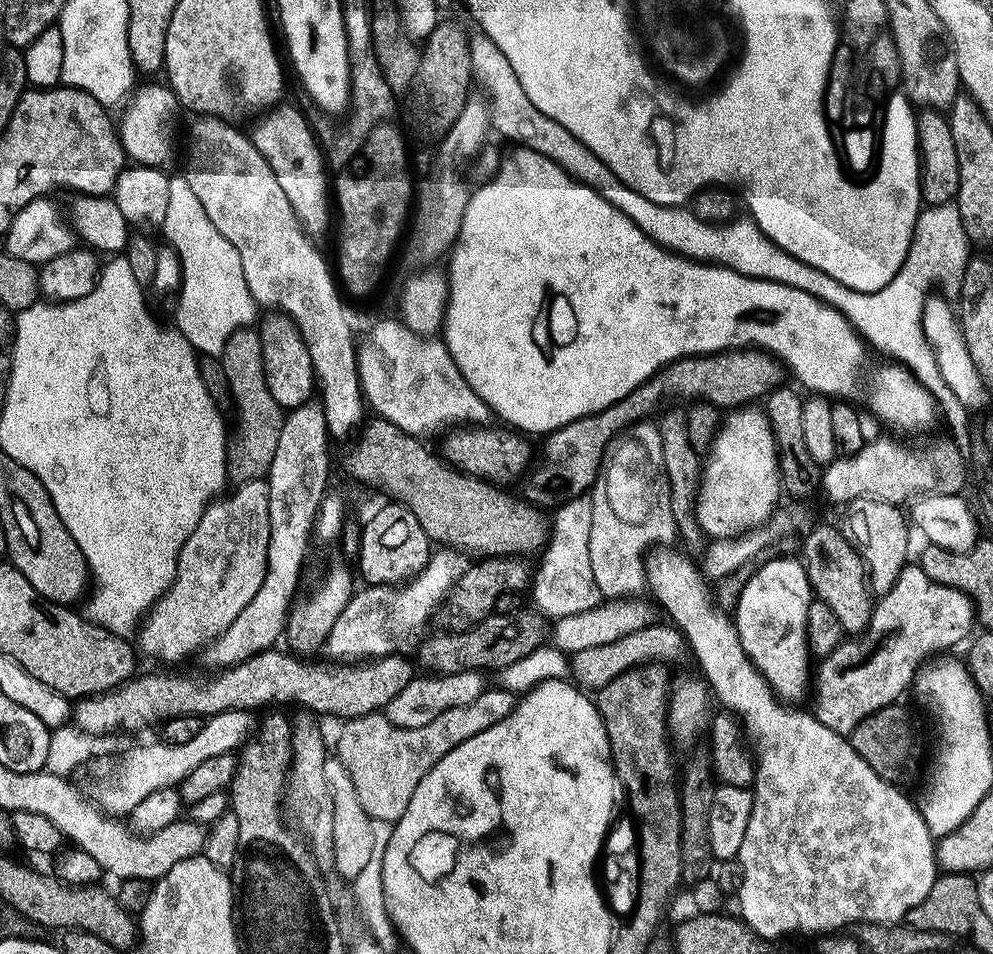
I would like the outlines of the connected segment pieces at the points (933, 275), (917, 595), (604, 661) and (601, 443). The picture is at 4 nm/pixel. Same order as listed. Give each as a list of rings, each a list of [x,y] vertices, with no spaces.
[[[654,202],[654,212],[676,214],[676,220],[674,220],[676,238],[678,238],[678,230],[682,230],[680,234],[684,234],[684,236],[690,234],[686,230],[700,230],[700,234],[698,234],[700,238],[698,240],[710,240],[710,246],[702,246],[702,252],[694,254],[694,260],[707,262],[713,266],[729,268],[738,274],[750,278],[769,280],[770,282],[778,282],[786,286],[794,286],[798,290],[806,290],[806,294],[818,298],[823,304],[837,308],[871,347],[873,344],[878,351],[885,352],[888,355],[885,357],[903,364],[929,392],[939,394],[939,392],[943,393],[945,391],[944,379],[938,370],[935,347],[930,343],[929,337],[928,340],[924,337],[924,324],[926,320],[926,312],[924,316],[924,299],[927,298],[928,291],[935,284],[941,284],[946,291],[952,292],[952,294],[959,293],[960,291],[960,279],[970,259],[970,251],[968,252],[970,241],[962,224],[962,214],[955,203],[933,204],[921,211],[920,215],[916,218],[916,225],[912,231],[912,241],[908,247],[906,258],[898,270],[898,274],[894,274],[892,281],[886,286],[882,286],[882,290],[874,290],[873,292],[850,290],[846,286],[842,286],[842,282],[830,278],[830,274],[822,274],[822,270],[811,268],[811,266],[801,260],[794,262],[791,254],[786,250],[777,248],[774,241],[751,218],[745,218],[745,220],[742,220],[743,218],[735,218],[725,224],[708,224],[706,221],[699,221],[687,207],[659,204],[658,202]]]
[[[908,562],[898,574],[893,588],[875,601],[872,617],[863,633],[855,638],[845,639],[832,653],[819,661],[820,677],[817,680],[815,677],[814,680],[816,719],[821,720],[826,727],[835,732],[852,733],[868,715],[897,703],[901,699],[900,695],[907,688],[909,691],[913,687],[916,674],[925,661],[937,654],[947,653],[944,651],[954,647],[955,644],[963,645],[973,635],[972,624],[974,625],[975,620],[976,609],[973,608],[970,597],[950,586],[942,586],[934,582],[920,569],[919,563]]]
[[[653,622],[646,628],[621,636],[617,641],[608,642],[602,646],[592,646],[586,650],[578,650],[570,656],[571,679],[581,689],[599,690],[614,678],[618,678],[624,671],[630,671],[635,666],[653,662],[672,664],[672,661],[686,652],[686,637],[679,628],[664,624]]]
[[[751,346],[727,352],[713,352],[711,356],[686,356],[684,358],[688,361],[688,364],[673,360],[671,364],[667,365],[666,370],[652,376],[646,382],[642,382],[635,391],[626,394],[626,398],[606,406],[606,410],[583,416],[566,426],[562,426],[556,432],[547,433],[545,440],[548,441],[544,444],[544,461],[536,469],[534,469],[535,467],[531,469],[531,472],[533,471],[532,477],[530,477],[530,472],[527,479],[523,481],[523,483],[525,482],[524,492],[522,491],[523,499],[541,510],[547,510],[547,508],[555,510],[561,504],[566,504],[576,497],[583,497],[591,489],[596,477],[600,474],[601,461],[604,459],[610,443],[629,426],[647,421],[652,416],[650,415],[651,412],[659,406],[660,399],[663,396],[693,396],[693,401],[704,401],[719,410],[726,410],[726,408],[728,408],[727,410],[736,410],[741,406],[751,405],[748,403],[751,400],[758,399],[759,396],[760,399],[767,397],[769,392],[776,391],[785,383],[785,365],[781,364],[772,353]]]

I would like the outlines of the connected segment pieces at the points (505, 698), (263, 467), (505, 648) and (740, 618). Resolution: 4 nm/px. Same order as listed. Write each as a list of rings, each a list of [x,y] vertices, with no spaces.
[[[494,686],[470,702],[470,706],[454,706],[454,710],[438,714],[438,718],[434,718],[434,722],[426,722],[426,726],[399,728],[384,717],[383,711],[353,716],[347,721],[345,728],[348,729],[336,740],[335,755],[350,774],[350,783],[368,817],[395,822],[406,814],[406,806],[410,806],[410,798],[414,798],[418,782],[422,782],[422,778],[426,778],[426,774],[430,774],[430,770],[434,770],[434,766],[438,766],[454,746],[462,746],[466,738],[474,738],[474,734],[482,734],[482,730],[502,722],[517,703],[513,693]]]
[[[255,327],[240,328],[226,342],[219,359],[228,378],[231,407],[236,407],[236,425],[231,425],[230,435],[226,440],[224,449],[224,465],[228,471],[227,479],[233,480],[233,485],[239,486],[251,480],[262,480],[267,477],[270,470],[274,454],[277,453],[278,438],[281,437],[284,420],[286,417],[285,409],[281,408],[274,400],[270,390],[267,388],[266,374],[263,368],[263,346],[260,341],[259,331]]]
[[[523,610],[515,616],[490,615],[483,624],[475,624],[464,632],[449,631],[448,636],[432,636],[420,648],[421,669],[436,674],[484,670],[487,664],[497,664],[497,669],[507,669],[514,662],[526,658],[543,645],[550,636],[550,624],[540,612]]]
[[[799,559],[796,560],[766,561],[748,581],[743,581],[734,605],[734,623],[736,633],[740,635],[740,645],[746,650],[753,666],[764,675],[764,681],[772,687],[773,693],[784,702],[796,702],[792,700],[800,700],[810,692],[807,612],[814,601],[814,593],[812,583],[808,581],[807,567]]]

